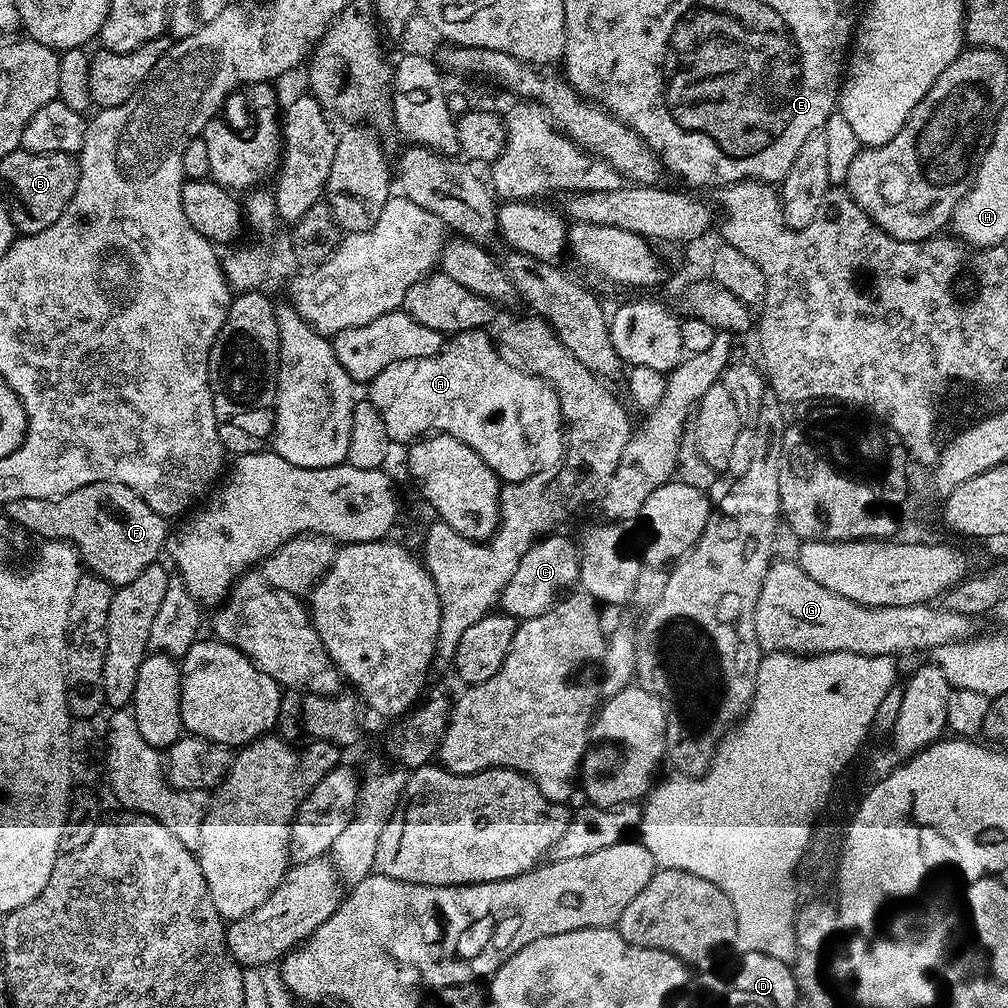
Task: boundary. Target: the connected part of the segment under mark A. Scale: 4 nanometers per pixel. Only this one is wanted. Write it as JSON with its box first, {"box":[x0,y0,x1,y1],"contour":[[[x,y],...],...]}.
{"box":[366,328,566,483],"contour":[[[474,328],[469,332],[457,332],[445,343],[438,354],[427,356],[426,358],[410,358],[409,360],[386,366],[386,370],[382,370],[382,374],[378,374],[367,385],[368,392],[366,392],[366,398],[376,407],[378,414],[382,414],[382,422],[386,422],[386,434],[393,445],[411,445],[413,442],[421,439],[422,434],[453,436],[462,442],[466,442],[466,446],[470,446],[475,450],[482,458],[482,462],[486,462],[486,466],[490,466],[492,473],[500,477],[501,481],[507,483],[522,482],[523,479],[529,478],[536,471],[540,471],[544,467],[550,466],[552,462],[558,461],[564,452],[566,436],[562,431],[559,394],[542,377],[525,371],[524,368],[513,363],[511,359],[508,359],[509,361],[503,360],[500,354],[502,355],[501,349],[497,347],[493,337],[487,331]]]}

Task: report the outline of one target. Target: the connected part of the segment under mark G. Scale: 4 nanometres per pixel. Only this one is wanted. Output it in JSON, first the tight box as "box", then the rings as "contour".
{"box":[756,559,973,656],"contour":[[[777,559],[768,568],[766,578],[762,582],[762,594],[758,594],[758,606],[756,607],[756,633],[758,634],[758,642],[761,649],[765,653],[769,652],[795,652],[801,656],[820,656],[823,652],[853,652],[854,654],[866,654],[867,656],[892,656],[896,652],[918,652],[922,648],[931,650],[942,644],[952,644],[956,641],[969,639],[973,635],[972,624],[973,617],[966,614],[958,614],[950,611],[949,608],[937,606],[932,608],[931,603],[927,604],[895,604],[894,606],[882,606],[874,608],[870,604],[859,604],[856,600],[851,600],[848,596],[842,594],[834,594],[834,590],[826,590],[826,586],[822,586],[818,582],[814,582],[814,578],[810,578],[810,574],[806,574],[806,570],[802,570],[799,563],[788,560]]]}

